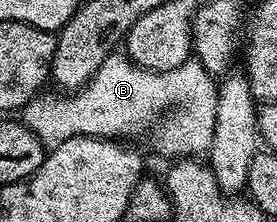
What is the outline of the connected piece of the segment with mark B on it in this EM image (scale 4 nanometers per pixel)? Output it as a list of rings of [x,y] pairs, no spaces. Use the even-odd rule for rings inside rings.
[[[119,51],[107,57],[80,89],[59,95],[63,97],[43,96],[37,95],[23,106],[21,120],[44,147],[74,137],[131,139],[127,137],[149,128],[162,113],[176,108],[155,129],[155,149],[170,159],[195,159],[210,150],[219,102],[216,78],[198,59],[188,59],[173,71],[158,73],[135,65]]]

